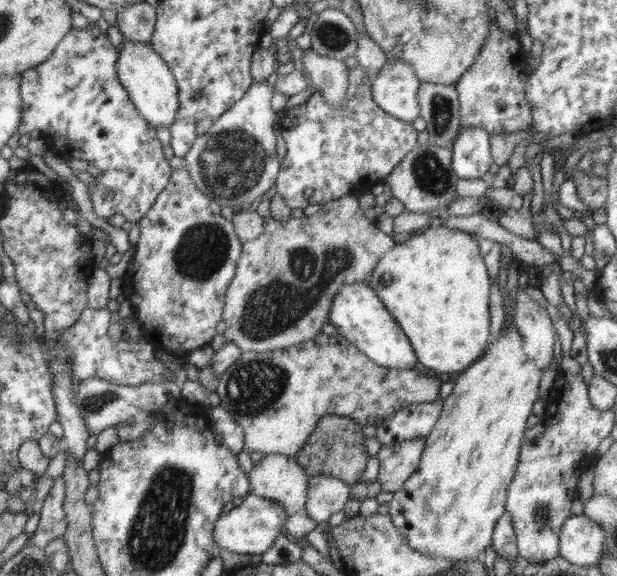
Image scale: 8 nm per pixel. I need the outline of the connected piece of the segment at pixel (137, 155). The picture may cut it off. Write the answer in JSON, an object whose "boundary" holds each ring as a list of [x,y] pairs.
{"boundary":[[[91,23],[91,26],[84,29],[73,27],[57,44],[48,60],[20,74],[23,112],[18,134],[26,135],[38,130],[42,137],[49,136],[51,140],[59,138],[61,146],[65,148],[57,154],[63,158],[87,160],[101,170],[101,174],[96,176],[96,187],[88,186],[95,217],[109,219],[114,214],[119,214],[125,220],[135,223],[143,219],[155,204],[157,196],[167,186],[173,168],[163,155],[163,146],[157,139],[156,130],[141,117],[119,81],[117,57],[118,49],[97,23]]]}

